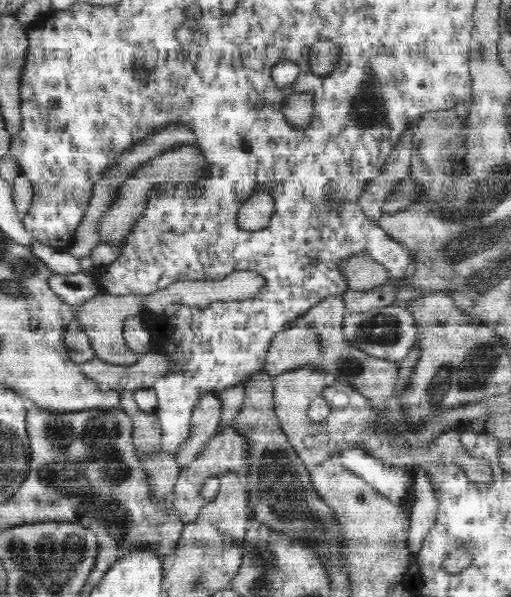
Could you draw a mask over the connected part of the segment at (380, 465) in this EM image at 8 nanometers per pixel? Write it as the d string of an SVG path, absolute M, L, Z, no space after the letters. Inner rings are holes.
M362 446L342 450L339 459L347 471L367 481L392 504L410 506L414 503L415 475L408 467L388 466L388 463L372 458L372 454L368 454Z

